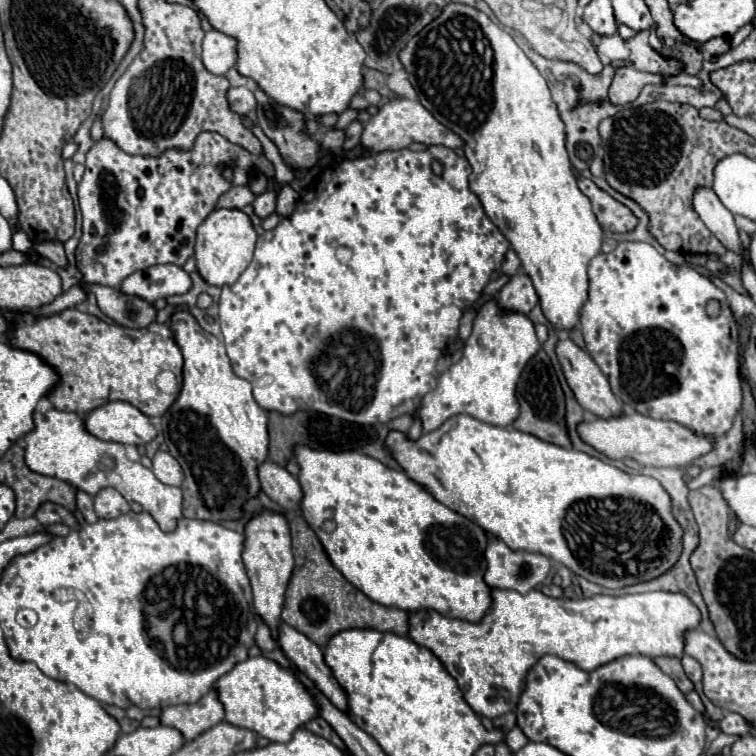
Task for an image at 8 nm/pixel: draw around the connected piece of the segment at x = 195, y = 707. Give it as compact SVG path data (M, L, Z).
M208 692L198 704L168 706L160 714L160 724L182 732L184 740L192 740L224 720L224 706L216 698L216 692Z

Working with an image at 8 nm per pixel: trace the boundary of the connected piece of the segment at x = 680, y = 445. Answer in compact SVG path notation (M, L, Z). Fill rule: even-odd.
M624 412L612 418L594 418L578 424L578 436L600 454L612 460L634 458L642 466L688 466L694 458L710 452L712 440L692 434L692 430L670 422L654 420L640 412Z

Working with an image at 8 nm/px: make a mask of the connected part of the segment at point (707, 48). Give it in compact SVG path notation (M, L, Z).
M712 38L702 46L702 52L708 52L708 54L724 54L728 50L730 50L728 38Z

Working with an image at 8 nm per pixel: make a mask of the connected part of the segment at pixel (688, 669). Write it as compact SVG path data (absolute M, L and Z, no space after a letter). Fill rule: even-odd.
M682 656L680 662L682 662L682 666L684 666L686 676L688 676L692 682L700 682L700 680L702 680L702 668L700 668L700 664L698 664L694 658Z

